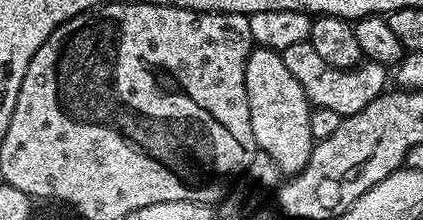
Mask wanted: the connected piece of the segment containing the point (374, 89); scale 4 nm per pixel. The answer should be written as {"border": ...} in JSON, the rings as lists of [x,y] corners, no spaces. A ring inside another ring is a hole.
{"border":[[[310,40],[292,44],[281,53],[285,60],[285,68],[293,72],[293,80],[301,84],[312,107],[333,108],[333,112],[346,116],[353,112],[361,112],[365,104],[377,100],[377,96],[388,89],[388,67],[376,62],[364,61],[360,65],[352,66],[349,70],[333,68],[333,64],[325,64],[325,60],[321,60],[321,56],[313,52],[313,44]]]}

